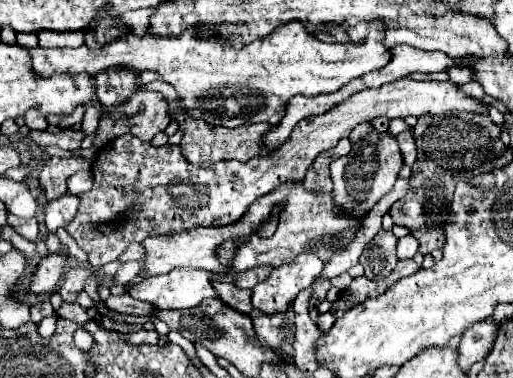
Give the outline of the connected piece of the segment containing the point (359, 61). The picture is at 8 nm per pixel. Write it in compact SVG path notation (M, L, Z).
M374 20L368 25L371 29L363 42L321 42L307 34L303 24L291 22L271 32L271 36L263 36L263 40L255 40L243 48L233 48L215 38L201 38L205 32L211 34L211 28L195 24L177 36L139 36L135 32L127 32L101 48L87 48L83 44L79 48L35 46L27 50L33 72L39 78L47 78L57 72L85 72L89 76L97 76L109 68L127 68L133 72L151 70L177 90L179 104L189 116L201 118L209 124L237 128L239 124L253 122L279 124L279 120L285 116L287 100L293 96L337 92L349 80L387 66L391 60L391 50L383 44L385 24L382 20Z

